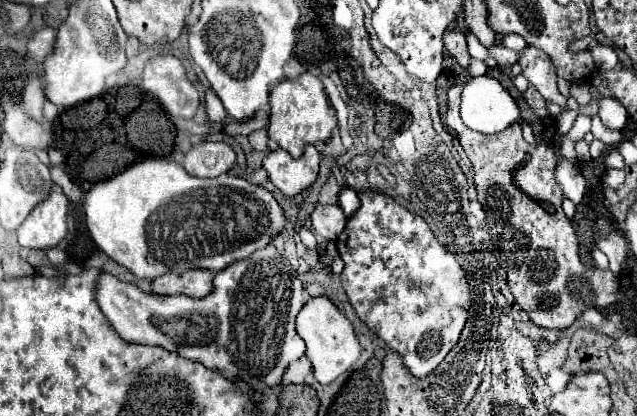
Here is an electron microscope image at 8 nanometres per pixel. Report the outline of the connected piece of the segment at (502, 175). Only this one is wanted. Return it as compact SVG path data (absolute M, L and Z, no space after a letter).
M448 30L444 34L444 46L450 54L454 54L458 64L462 66L464 74L456 76L456 84L448 90L448 114L446 114L446 126L456 134L462 148L466 150L472 166L474 166L474 184L478 190L478 200L488 214L490 228L492 228L492 244L496 244L496 252L500 252L498 264L504 272L504 276L510 276L512 266L526 266L522 274L514 274L508 278L510 292L516 296L516 302L520 308L530 316L530 320L540 328L554 328L564 330L568 328L576 316L580 316L588 306L590 308L604 308L612 302L616 302L618 294L618 280L610 270L600 268L584 268L578 256L578 236L570 224L570 220L564 216L562 209L563 192L561 187L544 198L534 200L528 194L520 190L518 184L514 184L514 172L522 168L528 160L526 156L532 156L533 145L522 138L522 126L520 122L514 122L508 126L508 130L500 134L480 134L472 132L460 118L460 94L466 84L466 80L472 78L468 72L470 68L470 54L466 38L462 32Z

